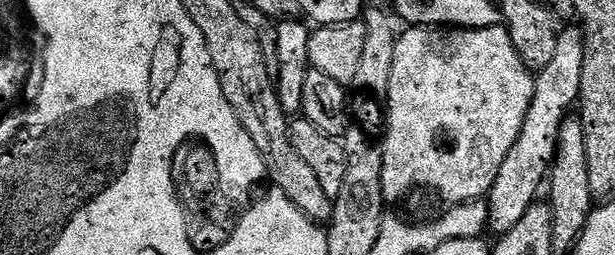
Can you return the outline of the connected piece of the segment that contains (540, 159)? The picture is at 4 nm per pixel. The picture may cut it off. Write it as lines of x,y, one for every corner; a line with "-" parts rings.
570,24
561,29
556,42
555,57
535,75
532,103
525,115
520,135
508,150
504,163
487,196
488,218
495,235
502,235
516,226
537,199
537,192
549,175
558,145
563,121
578,101
581,67
584,64
584,42
581,27

